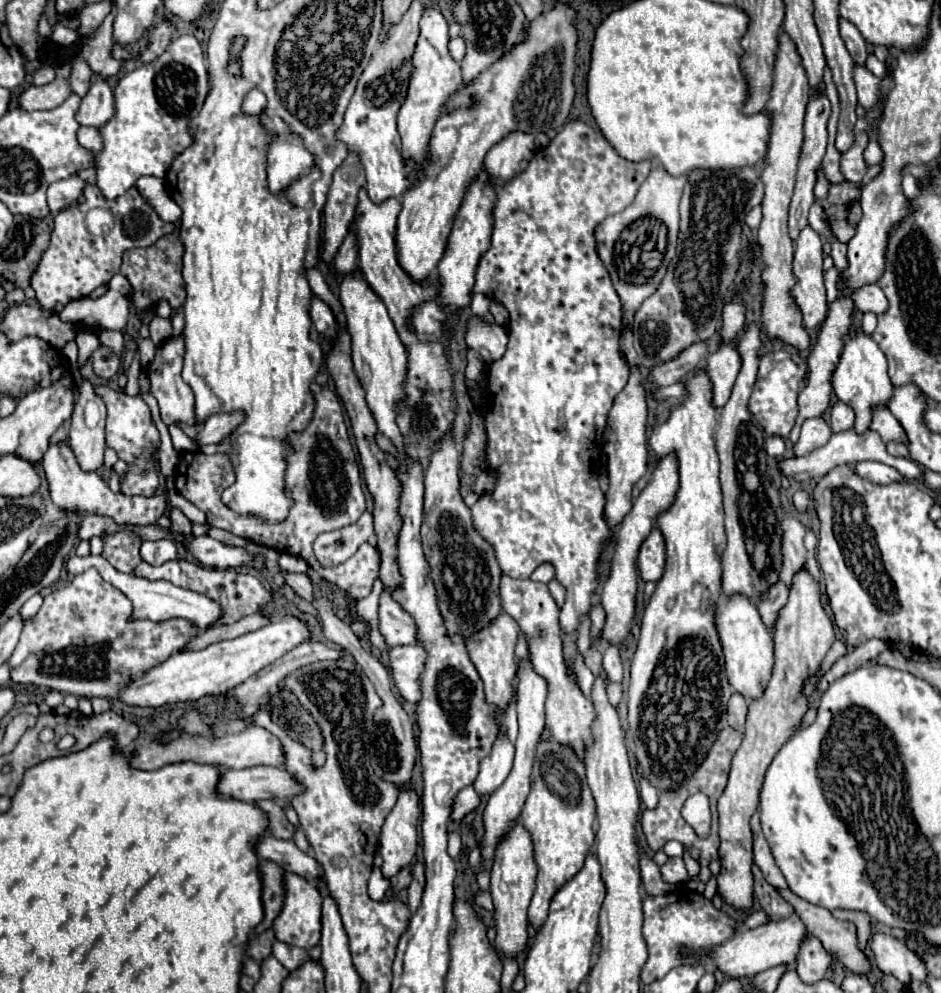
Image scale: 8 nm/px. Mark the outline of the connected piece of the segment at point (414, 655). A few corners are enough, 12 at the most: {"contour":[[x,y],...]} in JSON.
{"contour":[[395,646],[389,652],[393,680],[407,702],[421,700],[427,652]]}

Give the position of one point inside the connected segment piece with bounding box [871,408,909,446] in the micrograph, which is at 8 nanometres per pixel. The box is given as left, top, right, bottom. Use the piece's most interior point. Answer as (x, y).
(884, 423)

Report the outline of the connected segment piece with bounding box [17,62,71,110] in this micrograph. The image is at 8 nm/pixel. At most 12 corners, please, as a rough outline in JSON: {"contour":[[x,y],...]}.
{"contour":[[71,62],[55,66],[45,86],[25,86],[17,96],[23,110],[51,110],[71,94]]}

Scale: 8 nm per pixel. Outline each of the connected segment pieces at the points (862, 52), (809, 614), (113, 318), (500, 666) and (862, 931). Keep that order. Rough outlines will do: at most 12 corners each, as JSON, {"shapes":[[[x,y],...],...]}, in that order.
{"shapes":[[[839,20],[841,36],[855,64],[865,66],[867,42],[851,22]],[[807,570],[777,618],[773,676],[749,702],[721,794],[717,894],[753,908],[749,820],[809,710],[835,640]],[[115,274],[97,300],[75,300],[61,318],[127,334],[131,284]],[[501,614],[477,638],[469,658],[485,700],[503,718],[513,700],[519,624]],[[835,910],[833,916],[847,918],[857,926],[859,946],[865,950],[871,938],[867,912]]]}

